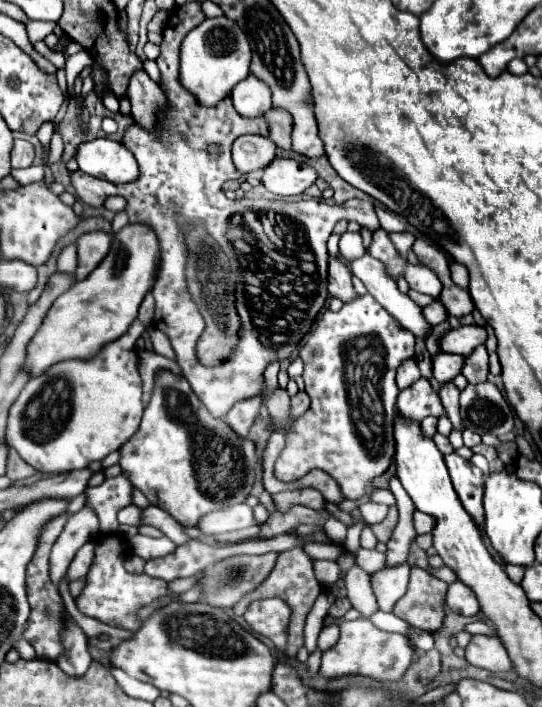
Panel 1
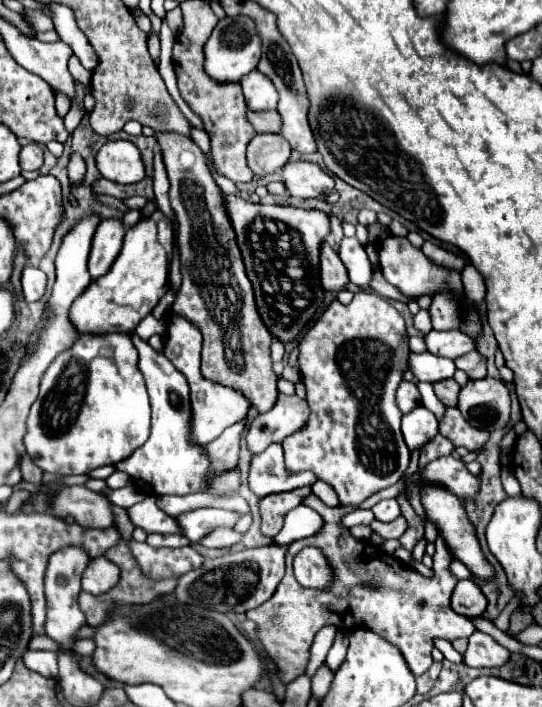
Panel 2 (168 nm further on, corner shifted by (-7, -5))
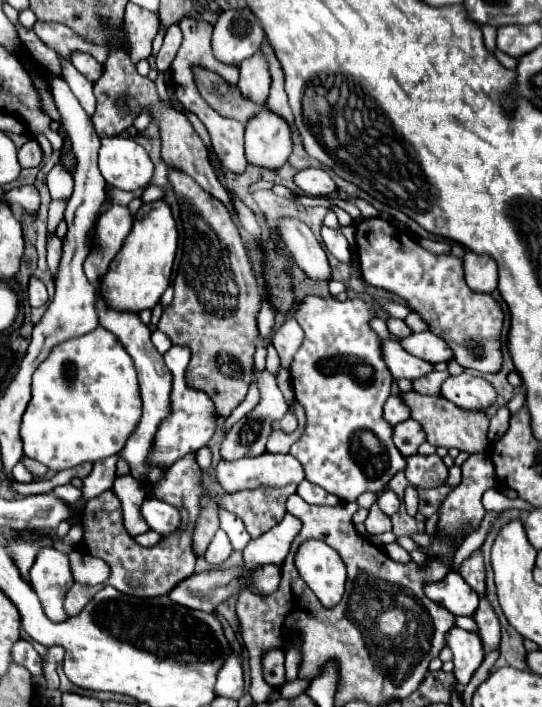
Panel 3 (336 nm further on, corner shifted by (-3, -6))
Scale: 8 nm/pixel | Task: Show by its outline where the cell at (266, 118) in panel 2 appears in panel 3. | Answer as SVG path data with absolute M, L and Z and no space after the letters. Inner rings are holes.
M195 66L193 76L195 76L195 84L199 88L199 94L219 114L229 116L229 118L237 118L239 122L245 124L253 114L257 114L257 110L261 110L259 104L253 104L247 98L243 98L239 88L225 82L219 74Z

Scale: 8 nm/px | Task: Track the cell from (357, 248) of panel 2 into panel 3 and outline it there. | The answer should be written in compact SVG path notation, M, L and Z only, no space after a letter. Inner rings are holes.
M323 226L323 228L321 228L321 238L323 238L325 248L327 248L337 260L341 260L341 262L349 262L349 260L351 260L349 244L347 244L345 236L343 236L339 230L333 230L333 228Z

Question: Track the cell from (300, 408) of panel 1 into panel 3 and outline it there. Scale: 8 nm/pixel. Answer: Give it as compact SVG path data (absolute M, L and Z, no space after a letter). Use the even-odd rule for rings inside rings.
M261 370L255 374L257 376L257 384L259 384L259 392L261 392L261 400L259 404L249 412L245 414L225 436L223 444L221 444L221 458L223 460L239 460L239 458L245 458L245 456L261 456L265 452L265 442L271 434L271 422L281 418L287 410L287 404L285 404L285 398L281 394L281 390L277 388L275 384L275 378L269 370Z

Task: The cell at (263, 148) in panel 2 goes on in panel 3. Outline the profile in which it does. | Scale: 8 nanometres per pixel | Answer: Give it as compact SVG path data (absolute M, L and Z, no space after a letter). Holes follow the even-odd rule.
M267 106L245 124L247 162L263 168L281 168L293 150L287 120Z

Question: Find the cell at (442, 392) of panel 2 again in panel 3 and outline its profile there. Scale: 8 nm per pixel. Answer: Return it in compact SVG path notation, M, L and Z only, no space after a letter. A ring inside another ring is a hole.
M429 372L427 376L413 380L411 384L413 384L413 390L419 394L439 394L441 382L445 382L447 376L449 376L449 372Z

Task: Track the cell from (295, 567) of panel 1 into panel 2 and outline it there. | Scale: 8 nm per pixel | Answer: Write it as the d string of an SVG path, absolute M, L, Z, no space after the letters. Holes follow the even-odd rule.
M309 495L303 503L313 507L323 517L325 527L317 535L289 545L287 573L277 591L269 601L247 613L247 619L257 623L263 649L275 661L281 681L289 683L305 673L313 637L325 625L335 625L337 629L363 625L367 629L373 629L403 651L403 657L407 659L407 665L415 675L425 673L433 663L433 639L453 641L459 637L469 637L475 631L471 619L457 615L449 605L449 597L457 585L457 579L449 573L449 563L453 561L453 557L441 537L435 541L435 577L427 579L397 561L393 555L387 555L383 549L375 547L371 541L357 541L347 529L343 529L339 519L353 509L327 507L317 495ZM305 547L317 547L329 559L333 571L329 589L305 589L293 577L293 557Z

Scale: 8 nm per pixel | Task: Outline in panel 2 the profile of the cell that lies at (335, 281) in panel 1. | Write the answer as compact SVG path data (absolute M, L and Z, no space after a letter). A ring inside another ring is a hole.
M325 243L321 247L321 283L325 291L343 291L349 283L347 267L339 259L339 255Z

